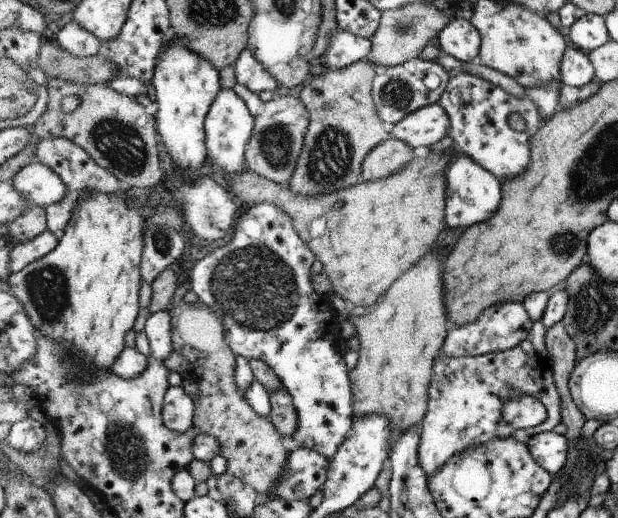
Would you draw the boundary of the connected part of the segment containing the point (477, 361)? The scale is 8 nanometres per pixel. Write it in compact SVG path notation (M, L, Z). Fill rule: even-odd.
M534 322L531 331L517 347L480 356L438 356L429 385L428 412L419 423L422 426L420 465L426 477L440 472L454 456L465 450L498 439L514 439L522 444L535 435L552 432L561 423L560 391L553 379L552 359L545 346L546 327ZM527 394L536 397L547 410L547 419L532 428L514 430L501 417L504 400Z

